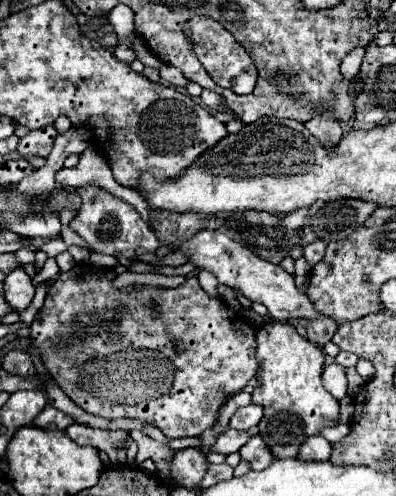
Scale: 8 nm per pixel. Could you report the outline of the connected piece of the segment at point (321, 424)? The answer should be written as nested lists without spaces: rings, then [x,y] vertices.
[[[273,322],[257,332],[257,362],[259,384],[253,392],[253,402],[265,408],[259,436],[275,458],[297,456],[309,436],[339,424],[339,402],[321,384],[325,354],[319,346],[301,338],[291,324]]]

